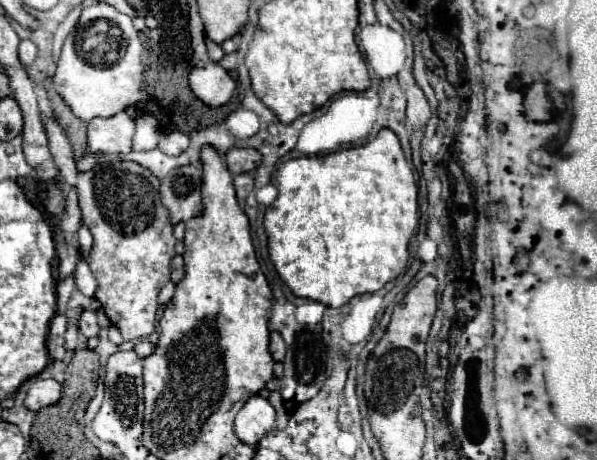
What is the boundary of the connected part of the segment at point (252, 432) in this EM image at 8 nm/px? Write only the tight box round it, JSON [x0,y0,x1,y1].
[234,394,276,444]

